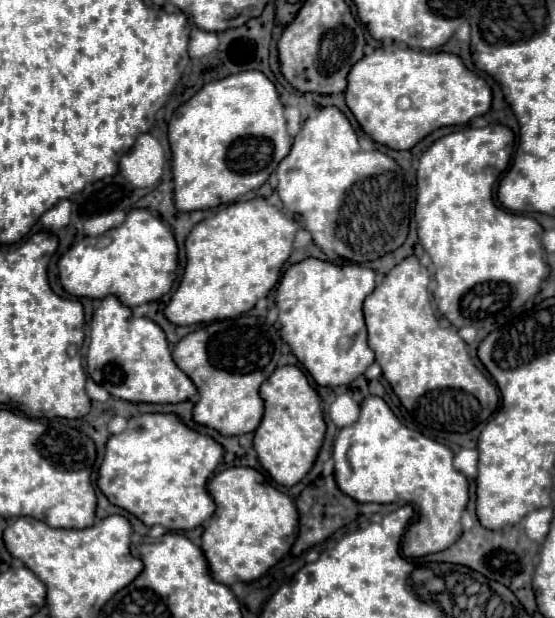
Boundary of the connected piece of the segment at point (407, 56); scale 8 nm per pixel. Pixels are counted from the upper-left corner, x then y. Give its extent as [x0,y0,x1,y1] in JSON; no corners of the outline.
[345,46,491,150]

